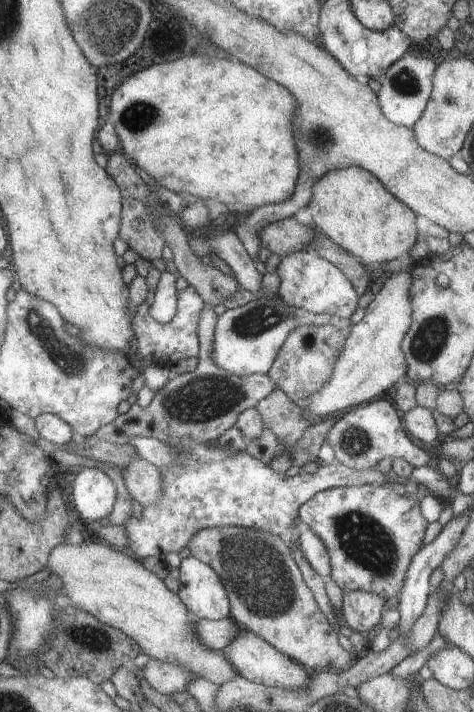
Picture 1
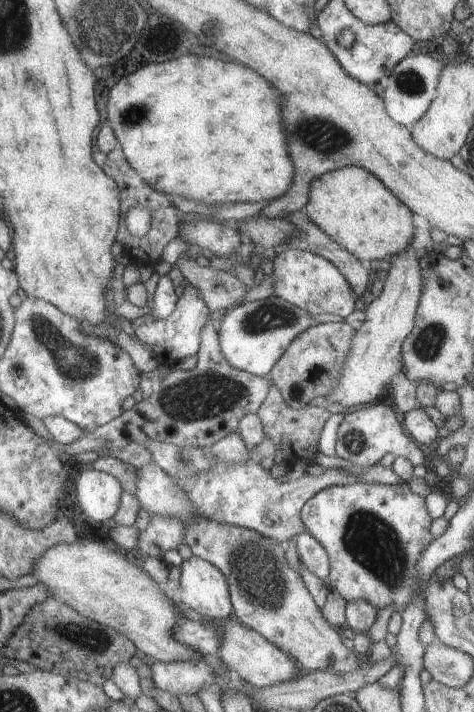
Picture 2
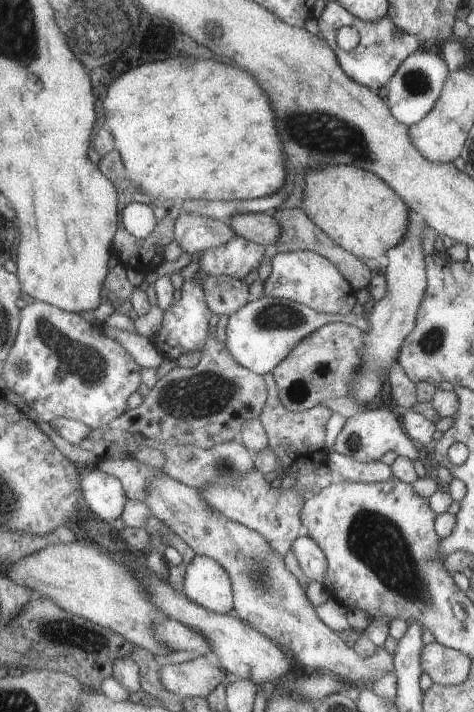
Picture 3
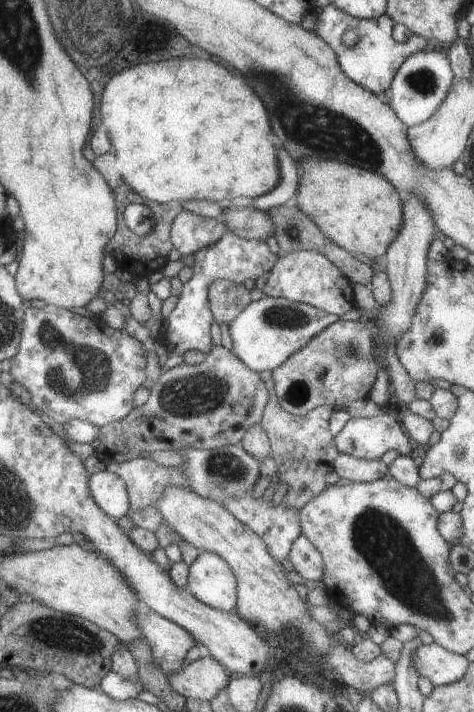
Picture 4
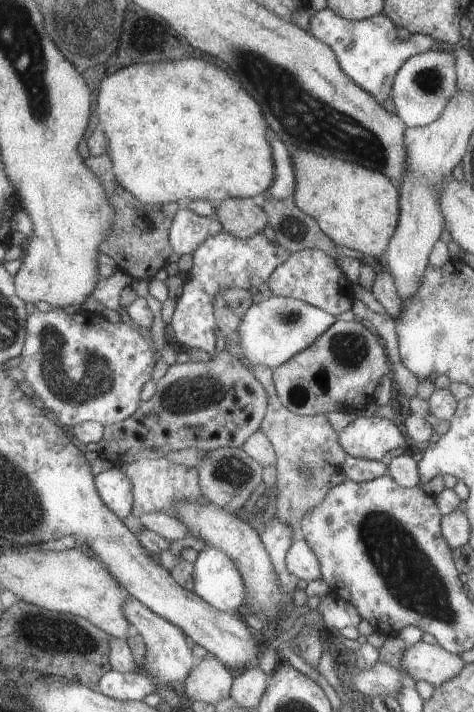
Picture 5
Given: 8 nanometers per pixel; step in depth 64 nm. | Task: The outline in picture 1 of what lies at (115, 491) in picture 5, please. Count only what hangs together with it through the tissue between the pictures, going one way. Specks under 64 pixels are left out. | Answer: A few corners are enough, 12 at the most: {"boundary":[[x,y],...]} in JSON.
{"boundary":[[83,468],[71,484],[85,524],[107,518],[115,486],[103,470]]}

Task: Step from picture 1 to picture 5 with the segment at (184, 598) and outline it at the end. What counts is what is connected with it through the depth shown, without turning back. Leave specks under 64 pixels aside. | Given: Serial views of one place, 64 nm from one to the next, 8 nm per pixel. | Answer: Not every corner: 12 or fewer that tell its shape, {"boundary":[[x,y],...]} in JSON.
{"boundary":[[217,548],[191,570],[195,596],[217,612],[243,610],[243,574]]}

